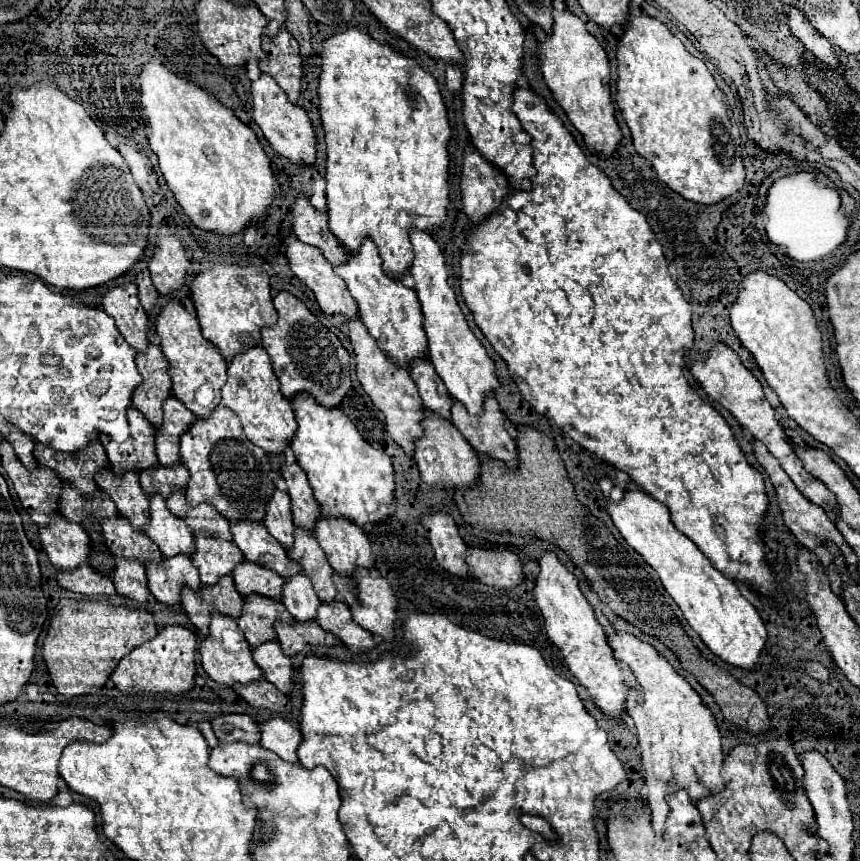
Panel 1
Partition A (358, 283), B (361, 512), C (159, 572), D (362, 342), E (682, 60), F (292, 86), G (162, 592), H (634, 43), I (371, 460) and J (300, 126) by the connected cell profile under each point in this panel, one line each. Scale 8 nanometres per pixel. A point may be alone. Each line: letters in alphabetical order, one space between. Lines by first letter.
A
B I
C G
D
E H
F
J

